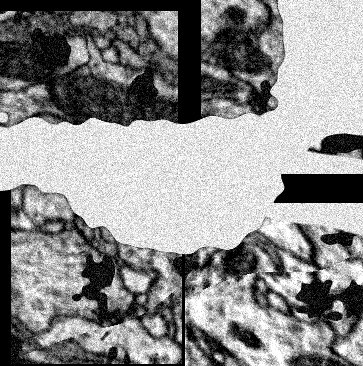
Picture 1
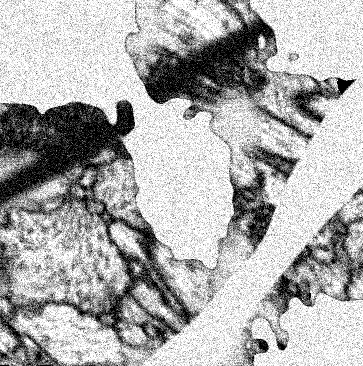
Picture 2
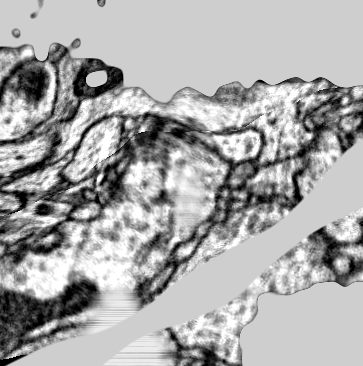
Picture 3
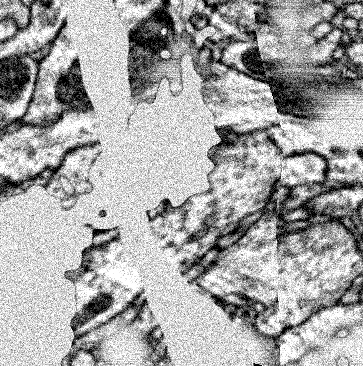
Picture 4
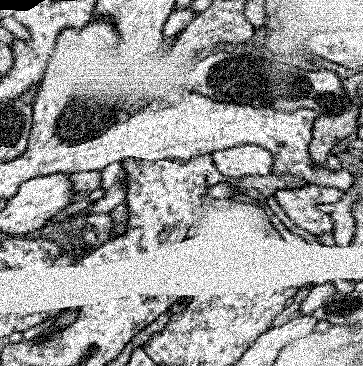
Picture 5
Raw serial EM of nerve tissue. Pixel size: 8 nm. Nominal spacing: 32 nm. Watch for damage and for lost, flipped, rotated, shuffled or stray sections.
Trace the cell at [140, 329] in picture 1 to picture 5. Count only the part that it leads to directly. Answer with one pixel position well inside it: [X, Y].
[259, 358]

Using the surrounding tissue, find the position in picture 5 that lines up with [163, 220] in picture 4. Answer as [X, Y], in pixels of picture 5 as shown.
[114, 244]

